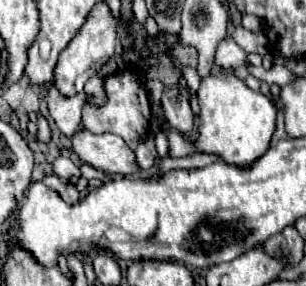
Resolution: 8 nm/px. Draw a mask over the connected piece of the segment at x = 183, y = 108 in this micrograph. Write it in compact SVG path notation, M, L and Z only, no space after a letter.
M175 88L175 90L167 90L161 102L163 102L163 110L169 126L181 132L183 136L189 136L193 132L193 112L187 98L181 98L179 90Z

